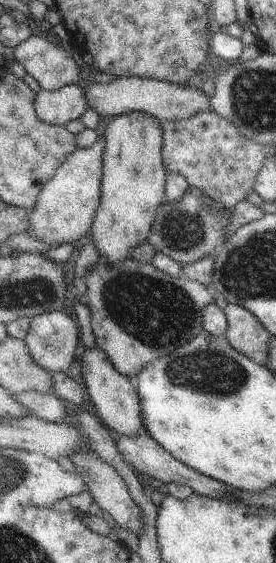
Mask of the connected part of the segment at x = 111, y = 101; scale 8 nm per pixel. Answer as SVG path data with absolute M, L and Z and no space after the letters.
M117 77L105 83L83 83L87 108L95 108L102 121L121 114L141 111L153 115L159 122L181 122L197 112L211 112L210 99L193 83L175 85L141 77Z

